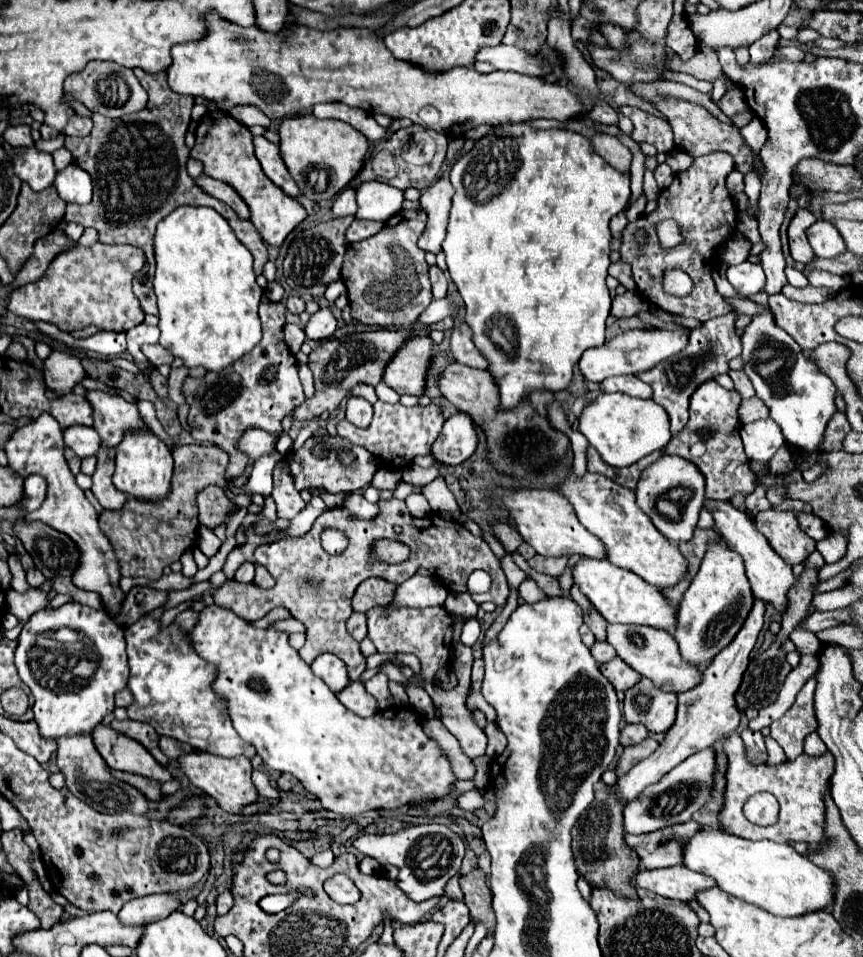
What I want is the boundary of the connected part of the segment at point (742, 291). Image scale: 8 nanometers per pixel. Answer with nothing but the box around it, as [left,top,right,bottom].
[727,260,765,300]

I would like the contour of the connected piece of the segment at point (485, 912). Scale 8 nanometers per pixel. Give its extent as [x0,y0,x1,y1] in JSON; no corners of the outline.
[459,866,495,936]

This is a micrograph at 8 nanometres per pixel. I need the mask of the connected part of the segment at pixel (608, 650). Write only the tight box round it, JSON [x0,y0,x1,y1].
[591,642,615,664]

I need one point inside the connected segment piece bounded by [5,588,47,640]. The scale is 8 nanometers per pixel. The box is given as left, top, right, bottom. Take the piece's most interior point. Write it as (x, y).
(21, 605)

